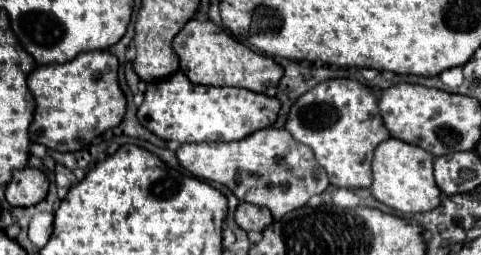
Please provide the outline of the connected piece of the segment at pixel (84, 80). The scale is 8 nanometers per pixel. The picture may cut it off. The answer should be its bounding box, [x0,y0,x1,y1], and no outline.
[28,52,126,152]

